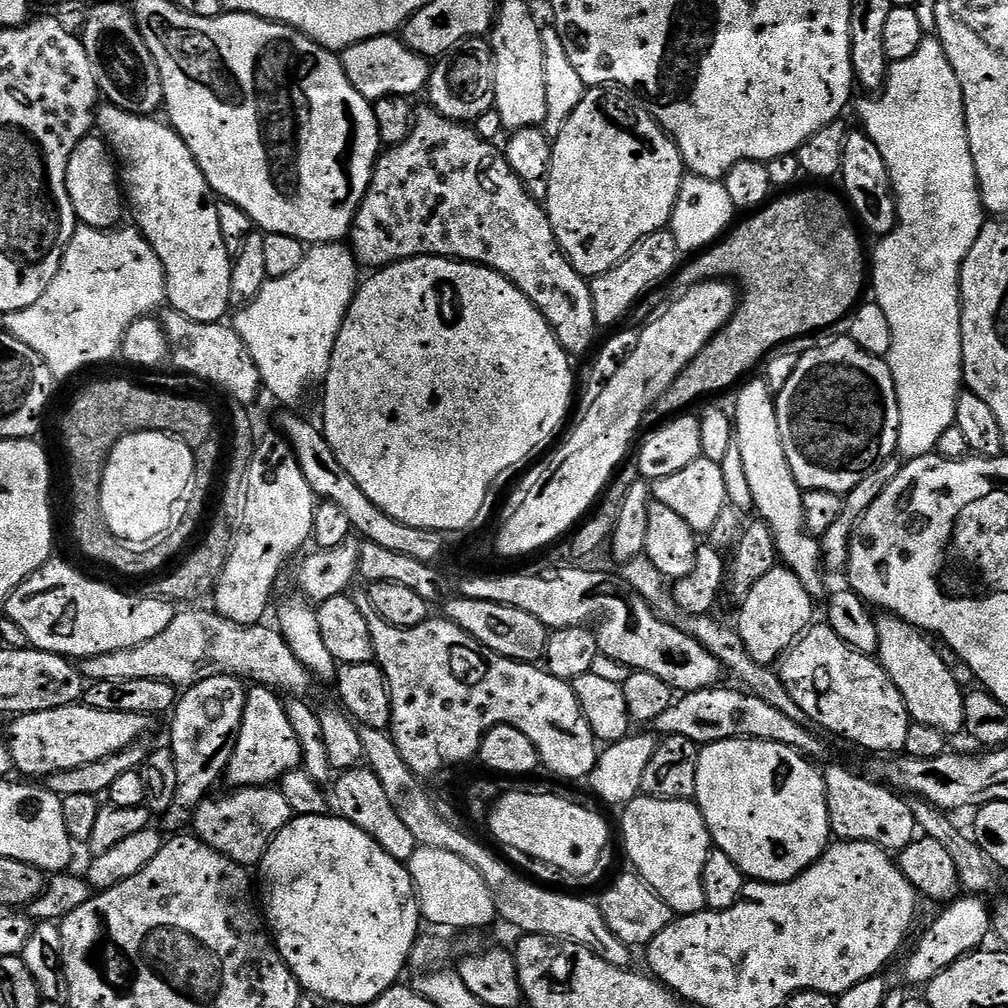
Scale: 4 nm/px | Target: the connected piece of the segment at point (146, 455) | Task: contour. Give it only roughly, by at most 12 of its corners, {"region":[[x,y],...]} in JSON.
{"region":[[165,432],[122,438],[104,465],[100,515],[144,546],[173,527],[193,449]]}

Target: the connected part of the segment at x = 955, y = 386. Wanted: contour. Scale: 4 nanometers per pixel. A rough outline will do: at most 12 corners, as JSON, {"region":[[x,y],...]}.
{"region":[[939,39],[857,106],[896,198],[870,252],[898,452],[962,391],[960,271],[986,223]]}

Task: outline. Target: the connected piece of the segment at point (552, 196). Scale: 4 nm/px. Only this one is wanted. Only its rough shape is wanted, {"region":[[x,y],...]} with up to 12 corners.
{"region":[[629,89],[552,140],[546,211],[585,278],[669,227],[685,175]]}

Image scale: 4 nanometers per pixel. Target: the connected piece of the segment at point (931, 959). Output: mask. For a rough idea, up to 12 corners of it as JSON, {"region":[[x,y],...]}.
{"region":[[968,894],[921,934],[904,964],[927,986],[983,945],[993,915]]}

